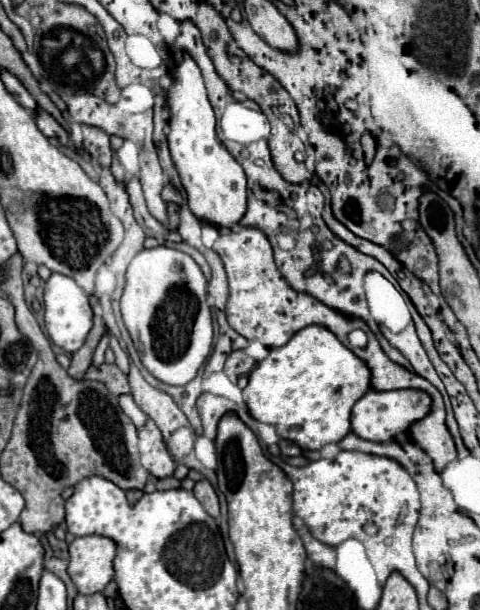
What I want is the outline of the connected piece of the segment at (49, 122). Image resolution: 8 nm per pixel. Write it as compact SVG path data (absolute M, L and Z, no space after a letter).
M39 109L35 121L37 121L37 127L39 127L39 131L41 131L43 135L55 137L61 145L69 145L69 133L67 133L49 113L43 113L43 111Z

